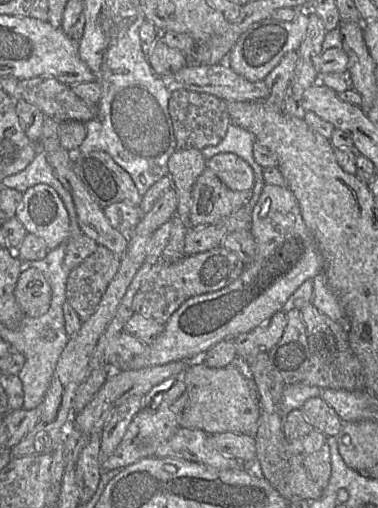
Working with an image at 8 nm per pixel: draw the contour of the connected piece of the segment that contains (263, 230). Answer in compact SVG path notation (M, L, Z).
M265 184L252 211L251 232L256 243L255 259L245 265L241 275L225 288L186 300L164 324L164 330L153 342L147 343L145 351L136 356L128 370L139 370L173 361L198 360L216 343L234 340L268 321L275 313L290 305L293 293L306 281L323 270L323 257L307 228L299 203L292 191L285 186Z

